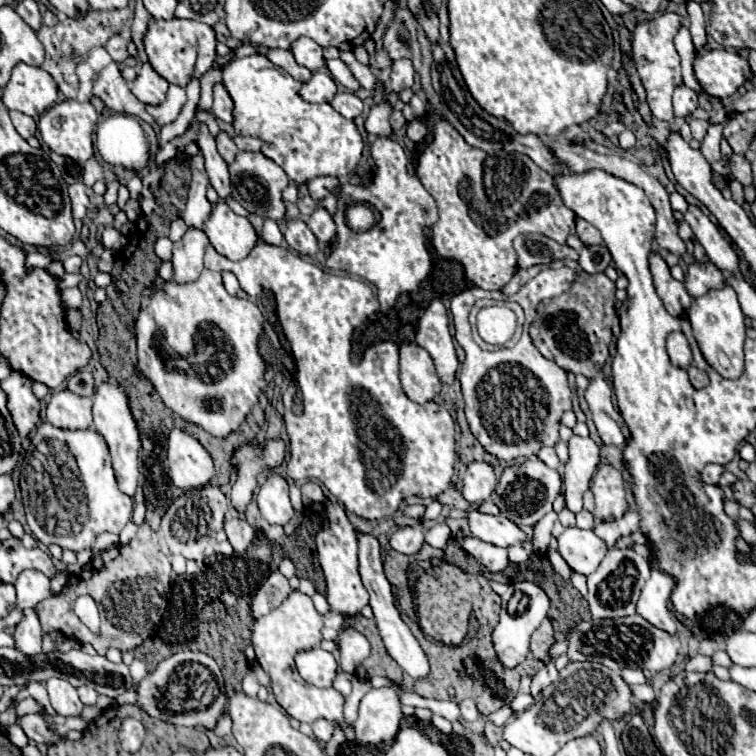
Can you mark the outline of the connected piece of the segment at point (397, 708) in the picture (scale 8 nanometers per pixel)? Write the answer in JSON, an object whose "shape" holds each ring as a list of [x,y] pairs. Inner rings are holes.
{"shape":[[[371,688],[361,704],[359,716],[353,722],[355,740],[365,746],[393,742],[401,722],[401,702],[393,688]]]}

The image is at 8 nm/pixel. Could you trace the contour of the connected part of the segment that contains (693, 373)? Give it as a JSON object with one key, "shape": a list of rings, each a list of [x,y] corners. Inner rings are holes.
{"shape":[[[689,368],[689,380],[691,380],[691,384],[697,388],[697,390],[701,390],[701,388],[705,388],[707,386],[707,382],[709,382],[709,378],[707,378],[707,374],[703,372],[703,370],[699,370],[699,368]]]}

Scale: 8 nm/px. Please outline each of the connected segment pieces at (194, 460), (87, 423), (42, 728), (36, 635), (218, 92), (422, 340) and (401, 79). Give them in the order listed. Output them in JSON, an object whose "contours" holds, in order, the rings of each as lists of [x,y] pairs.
{"contours":[[[[173,428],[169,432],[167,442],[167,462],[169,462],[169,478],[175,486],[189,490],[205,486],[215,470],[211,454],[183,430]]],[[[71,390],[55,392],[47,404],[47,422],[57,428],[83,430],[93,426],[91,418],[93,400],[71,394]]],[[[25,714],[21,718],[17,718],[17,724],[23,728],[23,732],[41,744],[53,744],[57,740],[57,734],[53,734],[47,728],[47,720],[43,720],[39,714]]],[[[25,610],[23,620],[15,626],[15,648],[21,650],[27,658],[41,652],[41,624],[35,610]]],[[[217,84],[215,88],[213,88],[213,112],[215,112],[215,116],[219,118],[219,120],[223,120],[223,122],[233,122],[233,100],[231,100],[231,96],[229,96],[229,92],[225,90],[225,86],[223,84]]],[[[434,299],[419,318],[415,344],[431,354],[441,384],[453,386],[459,360],[449,332],[449,314],[441,300]]],[[[407,58],[393,62],[391,66],[391,76],[389,76],[389,88],[393,92],[401,92],[403,88],[411,88],[413,86],[413,76],[415,76],[415,68],[413,62],[407,62]]]]}

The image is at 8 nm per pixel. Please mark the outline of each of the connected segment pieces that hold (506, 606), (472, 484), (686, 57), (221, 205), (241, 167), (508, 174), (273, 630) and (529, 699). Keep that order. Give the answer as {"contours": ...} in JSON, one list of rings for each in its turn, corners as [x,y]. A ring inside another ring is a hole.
{"contours":[[[[515,582],[501,596],[501,620],[493,630],[493,644],[503,666],[515,668],[525,660],[529,652],[529,638],[539,628],[539,624],[549,616],[549,608],[551,608],[551,600],[533,582]]],[[[473,462],[467,466],[465,478],[463,478],[463,496],[467,502],[479,504],[491,498],[495,490],[497,478],[493,468],[487,462]]],[[[683,24],[675,36],[675,48],[681,56],[681,66],[683,66],[683,82],[687,88],[691,90],[701,90],[701,86],[697,84],[695,80],[695,74],[693,74],[693,58],[695,58],[695,46],[693,46],[693,40],[691,40],[691,32],[687,28],[687,24]]],[[[223,198],[213,204],[211,218],[205,222],[203,232],[209,244],[229,260],[243,260],[257,242],[257,232],[251,222],[237,216]]],[[[239,152],[235,162],[229,164],[231,174],[231,196],[243,204],[243,208],[251,214],[261,214],[263,218],[281,220],[285,216],[285,206],[281,200],[281,190],[289,184],[287,174],[275,162],[271,162],[261,152]]],[[[427,116],[425,118],[425,122],[427,122],[427,126],[431,128],[431,132],[433,132],[433,142],[425,148],[425,152],[420,153],[420,156],[417,159],[416,163],[416,176],[421,180],[421,184],[425,186],[425,190],[435,198],[435,202],[437,202],[437,210],[439,210],[439,220],[433,224],[433,236],[431,236],[431,244],[433,244],[433,248],[435,248],[435,252],[439,254],[439,256],[443,256],[443,258],[451,258],[451,260],[457,260],[457,262],[461,262],[463,264],[463,268],[465,268],[465,276],[475,284],[475,286],[479,286],[479,288],[503,288],[511,278],[513,278],[513,274],[517,272],[517,264],[515,264],[515,250],[513,250],[513,246],[511,246],[511,242],[513,242],[513,238],[515,236],[519,236],[519,234],[527,234],[527,232],[543,232],[545,236],[549,236],[549,238],[553,238],[553,240],[557,240],[559,244],[565,244],[565,240],[567,240],[567,236],[571,234],[571,230],[575,228],[575,214],[573,214],[573,210],[569,210],[567,206],[563,206],[563,200],[559,198],[559,188],[555,186],[555,182],[553,182],[553,176],[549,176],[545,170],[541,170],[529,156],[525,156],[525,154],[519,154],[519,152],[505,152],[505,150],[499,150],[499,152],[495,152],[495,154],[487,154],[487,152],[483,152],[483,150],[475,150],[473,146],[467,146],[467,142],[463,142],[463,136],[449,124],[449,122],[445,122],[445,120],[435,120],[435,118],[431,118],[431,116]]],[[[293,590],[289,594],[289,598],[283,600],[283,604],[275,610],[271,610],[269,614],[261,616],[255,620],[253,624],[253,648],[257,654],[257,662],[261,664],[261,668],[271,676],[271,686],[273,686],[273,694],[277,698],[277,702],[285,708],[285,712],[299,720],[299,722],[307,722],[313,724],[319,718],[325,720],[343,720],[343,706],[345,706],[345,698],[341,692],[337,692],[335,688],[317,688],[307,684],[295,670],[295,662],[293,656],[299,650],[309,650],[309,648],[317,648],[321,642],[321,616],[313,606],[313,600],[303,594],[301,590]]],[[[517,694],[515,698],[513,698],[513,712],[523,712],[523,710],[527,710],[531,704],[535,702],[535,698],[531,696],[531,694]]]]}

